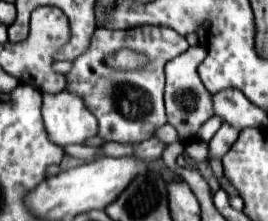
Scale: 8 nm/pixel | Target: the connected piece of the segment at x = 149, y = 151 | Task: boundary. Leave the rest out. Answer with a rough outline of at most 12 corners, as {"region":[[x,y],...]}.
{"region":[[156,137],[134,145],[134,155],[144,161],[158,159],[166,143]]}

